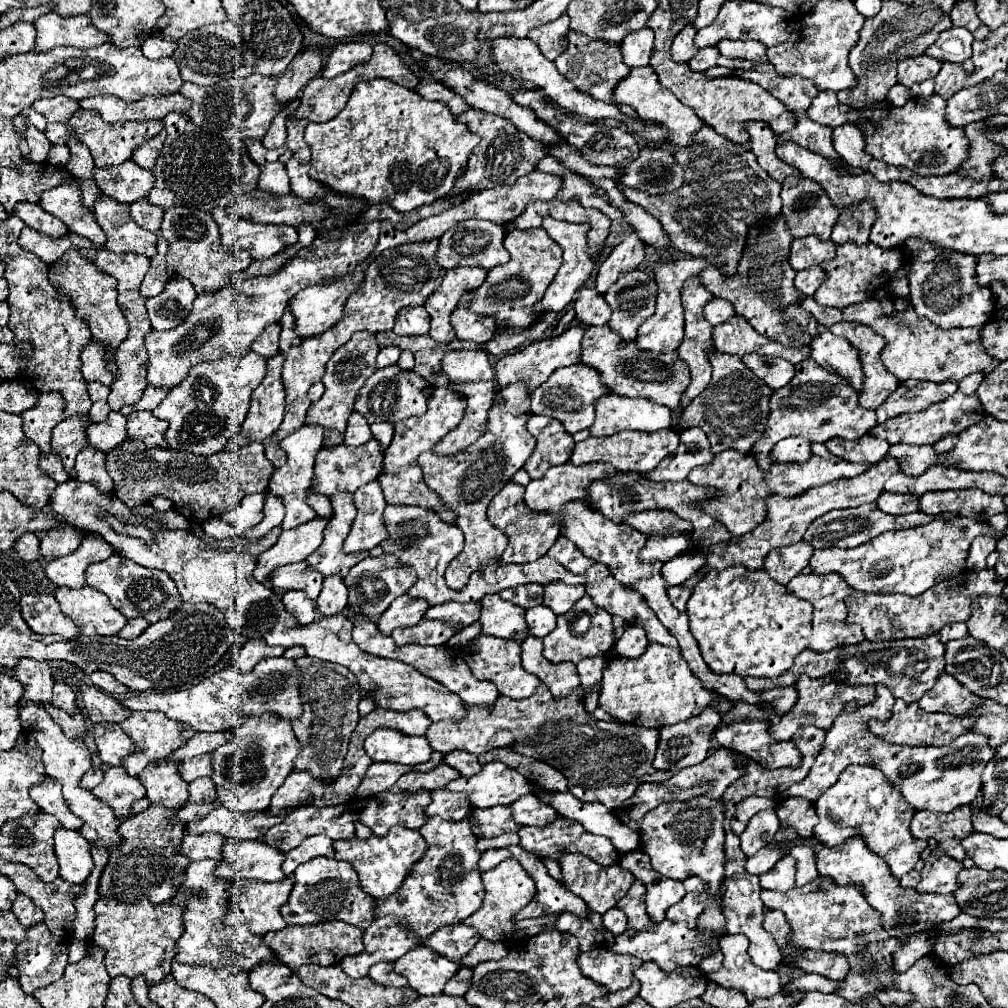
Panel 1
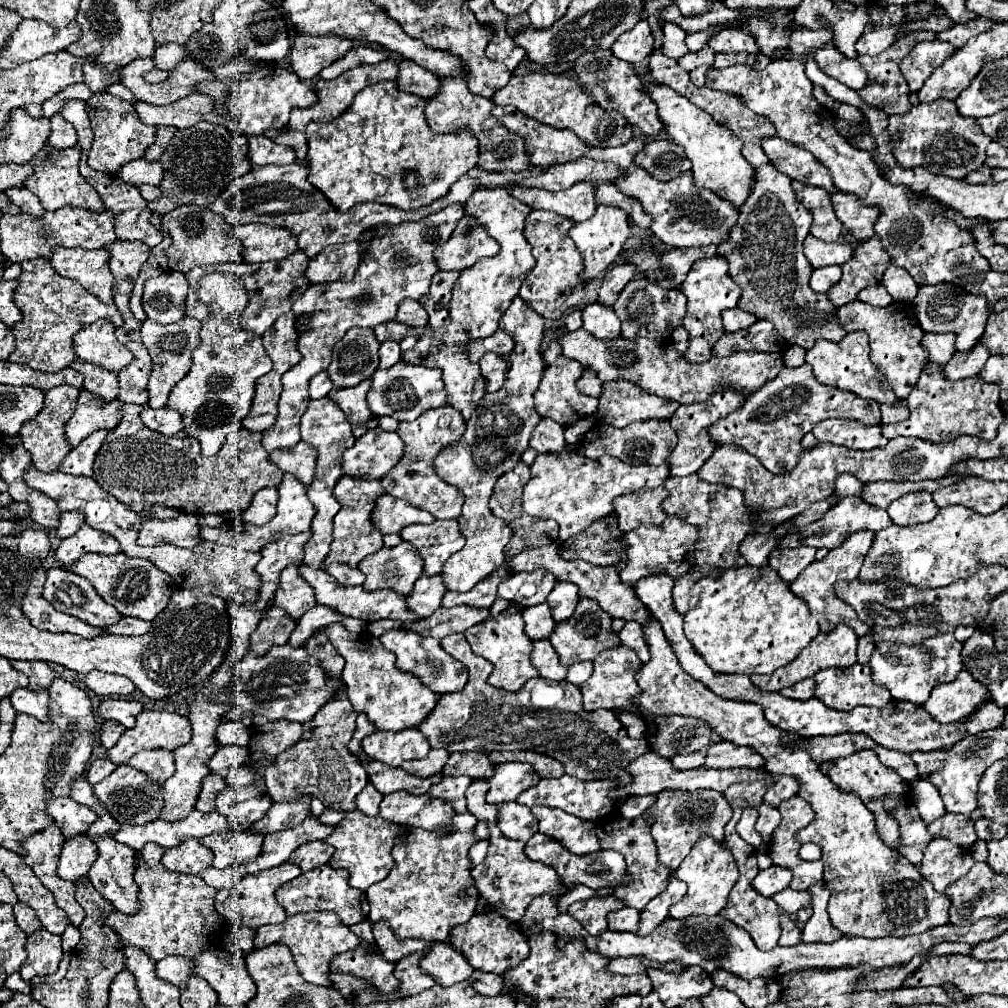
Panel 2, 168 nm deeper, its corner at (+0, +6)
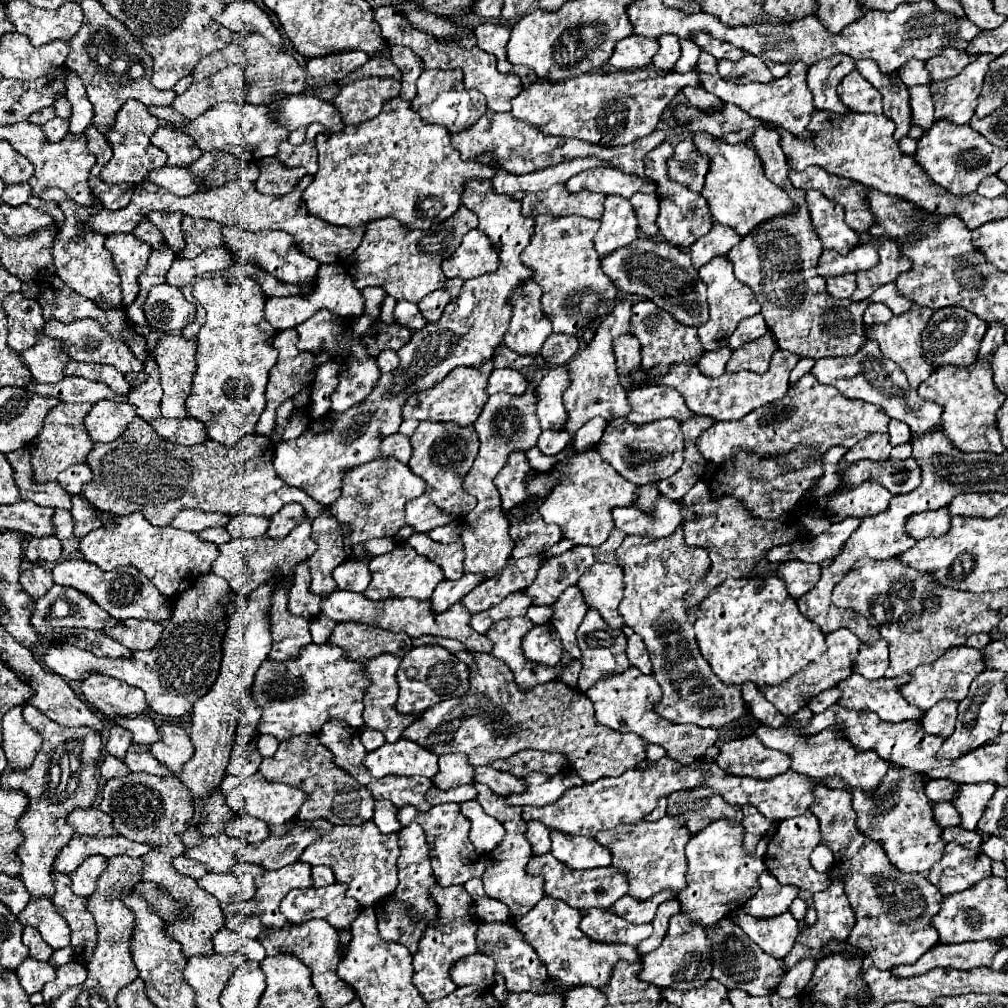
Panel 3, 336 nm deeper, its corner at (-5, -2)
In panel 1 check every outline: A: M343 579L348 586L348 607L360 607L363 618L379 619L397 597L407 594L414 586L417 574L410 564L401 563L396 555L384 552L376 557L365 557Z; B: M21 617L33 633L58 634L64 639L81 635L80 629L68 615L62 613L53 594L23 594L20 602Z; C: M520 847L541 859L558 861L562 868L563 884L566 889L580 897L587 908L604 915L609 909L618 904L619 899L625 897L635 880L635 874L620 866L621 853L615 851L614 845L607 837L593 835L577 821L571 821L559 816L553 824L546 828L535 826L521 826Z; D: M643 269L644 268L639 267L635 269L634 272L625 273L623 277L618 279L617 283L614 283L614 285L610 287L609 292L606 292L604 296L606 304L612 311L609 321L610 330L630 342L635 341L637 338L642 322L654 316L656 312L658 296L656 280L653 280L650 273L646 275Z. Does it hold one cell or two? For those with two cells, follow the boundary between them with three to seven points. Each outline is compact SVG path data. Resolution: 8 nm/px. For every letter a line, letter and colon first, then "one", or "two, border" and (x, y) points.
A: one
B: one
C: two, border (559, 862), (564, 854), (578, 853), (607, 867), (616, 862), (618, 863)
D: one

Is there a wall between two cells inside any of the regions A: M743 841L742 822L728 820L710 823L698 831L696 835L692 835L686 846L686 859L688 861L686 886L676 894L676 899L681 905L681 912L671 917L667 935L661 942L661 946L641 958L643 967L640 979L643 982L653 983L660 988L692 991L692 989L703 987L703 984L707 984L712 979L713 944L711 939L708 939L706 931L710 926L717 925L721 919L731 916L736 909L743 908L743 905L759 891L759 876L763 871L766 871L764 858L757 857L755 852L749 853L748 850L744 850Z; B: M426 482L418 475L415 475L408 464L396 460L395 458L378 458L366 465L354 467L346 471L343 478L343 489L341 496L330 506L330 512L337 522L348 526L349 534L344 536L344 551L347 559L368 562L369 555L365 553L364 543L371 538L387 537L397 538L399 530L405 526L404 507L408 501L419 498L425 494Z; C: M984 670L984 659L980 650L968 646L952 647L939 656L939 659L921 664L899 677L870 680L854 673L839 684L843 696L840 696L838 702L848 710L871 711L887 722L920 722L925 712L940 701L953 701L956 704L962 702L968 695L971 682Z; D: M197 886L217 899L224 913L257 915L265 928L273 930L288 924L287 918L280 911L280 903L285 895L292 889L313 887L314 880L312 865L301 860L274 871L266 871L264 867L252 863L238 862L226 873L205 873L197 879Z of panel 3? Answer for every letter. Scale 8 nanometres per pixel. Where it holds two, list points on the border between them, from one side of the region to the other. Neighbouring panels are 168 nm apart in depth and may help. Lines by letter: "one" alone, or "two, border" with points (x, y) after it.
A: two, border (681, 910), (693, 921), (707, 928)
B: one
C: two, border (910, 673), (910, 679), (899, 689), (900, 693), (909, 703), (917, 706), (924, 712)
D: two, border (266, 872), (263, 872), (254, 879), (255, 891), (251, 898), (222, 906)

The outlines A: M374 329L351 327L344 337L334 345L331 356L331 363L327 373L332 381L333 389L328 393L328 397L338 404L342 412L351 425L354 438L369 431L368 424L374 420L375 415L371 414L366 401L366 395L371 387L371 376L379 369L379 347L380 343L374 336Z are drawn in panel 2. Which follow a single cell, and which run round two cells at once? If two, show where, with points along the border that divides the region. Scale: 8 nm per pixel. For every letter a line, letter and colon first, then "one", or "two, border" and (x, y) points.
A: two, border (370, 376), (367, 376), (354, 386), (333, 388)

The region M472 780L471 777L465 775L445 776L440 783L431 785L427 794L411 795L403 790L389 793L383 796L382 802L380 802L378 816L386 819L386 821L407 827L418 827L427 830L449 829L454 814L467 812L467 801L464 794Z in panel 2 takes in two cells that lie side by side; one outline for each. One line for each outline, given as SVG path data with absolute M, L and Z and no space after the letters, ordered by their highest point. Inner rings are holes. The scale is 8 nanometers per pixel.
M445 776L440 783L431 785L427 791L429 797L446 800L455 811L455 814L467 812L467 801L464 797L469 785L472 783L471 777Z
M401 790L383 796L378 816L407 827L445 830L451 826L454 814L453 807L446 800L428 794L411 795Z

